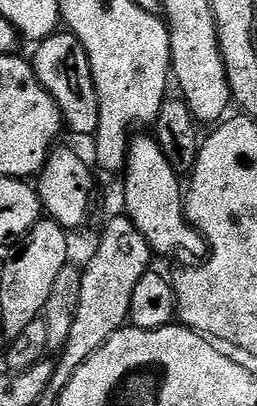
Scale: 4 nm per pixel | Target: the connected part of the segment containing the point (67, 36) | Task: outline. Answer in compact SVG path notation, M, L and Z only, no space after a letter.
M59 31L37 42L38 49L32 56L32 64L36 79L52 95L56 107L62 113L65 128L86 139L93 138L100 123L100 103L96 95L96 87L92 79L92 67L88 63L88 55L84 47L69 31Z

